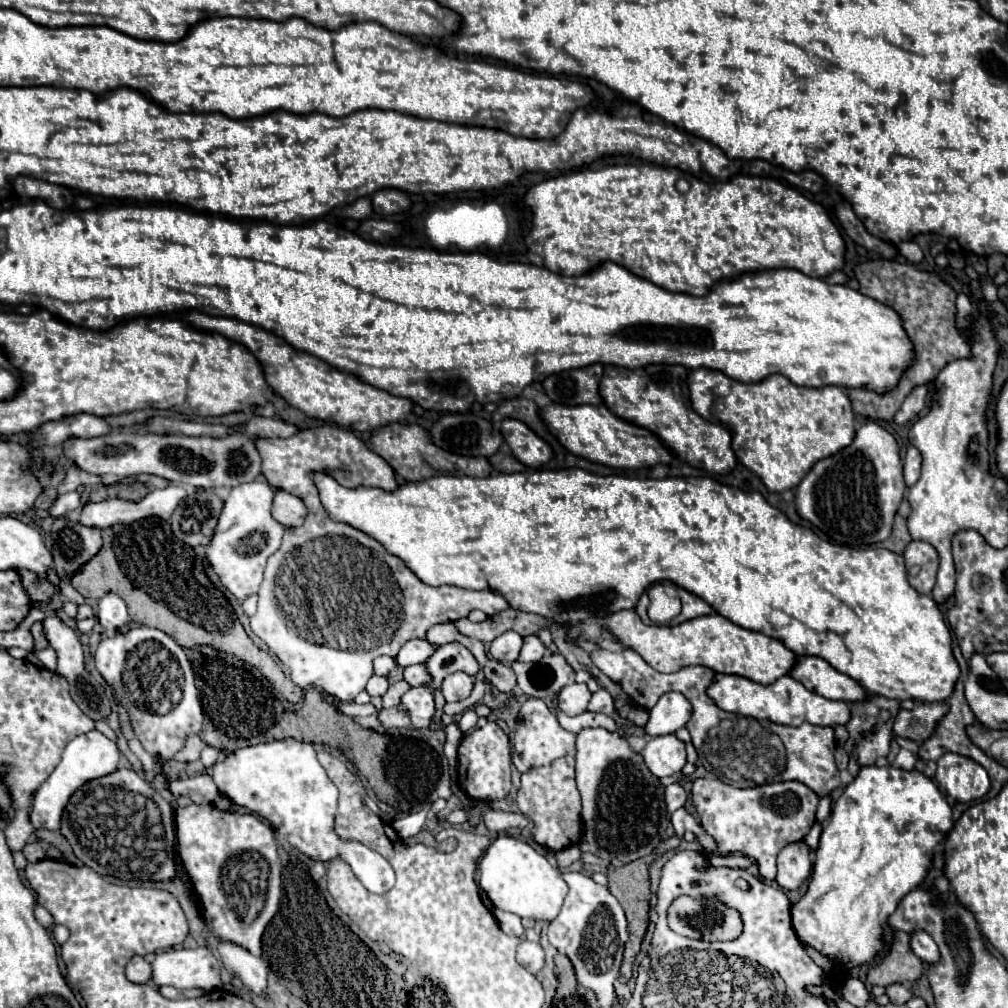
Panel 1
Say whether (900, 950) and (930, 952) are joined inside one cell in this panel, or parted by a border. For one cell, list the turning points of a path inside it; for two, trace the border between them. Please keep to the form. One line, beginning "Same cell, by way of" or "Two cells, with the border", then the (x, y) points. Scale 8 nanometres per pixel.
Two cells, with the border (911, 931), (911, 949), (913, 950), (913, 953), (915, 953), (915, 955), (917, 955), (917, 957), (919, 957), (919, 959), (922, 959), (924, 962)

